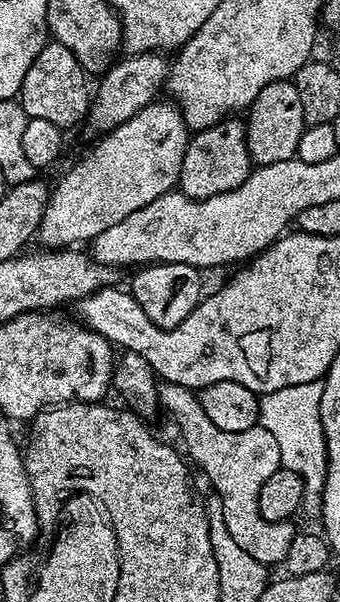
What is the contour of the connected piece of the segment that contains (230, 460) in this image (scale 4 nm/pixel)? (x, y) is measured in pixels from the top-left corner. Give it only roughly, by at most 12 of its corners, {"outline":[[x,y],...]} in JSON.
{"outline":[[166,382],[161,407],[222,500],[226,530],[258,562],[283,565],[294,528],[258,510],[280,468],[259,424],[224,432],[193,389]]}

